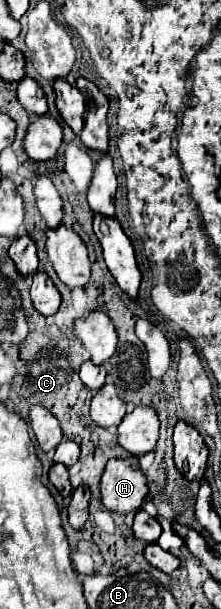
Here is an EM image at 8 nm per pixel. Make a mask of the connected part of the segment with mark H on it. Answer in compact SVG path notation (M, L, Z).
M138 458L110 460L102 476L102 504L120 514L136 514L146 500L146 476L140 470Z

